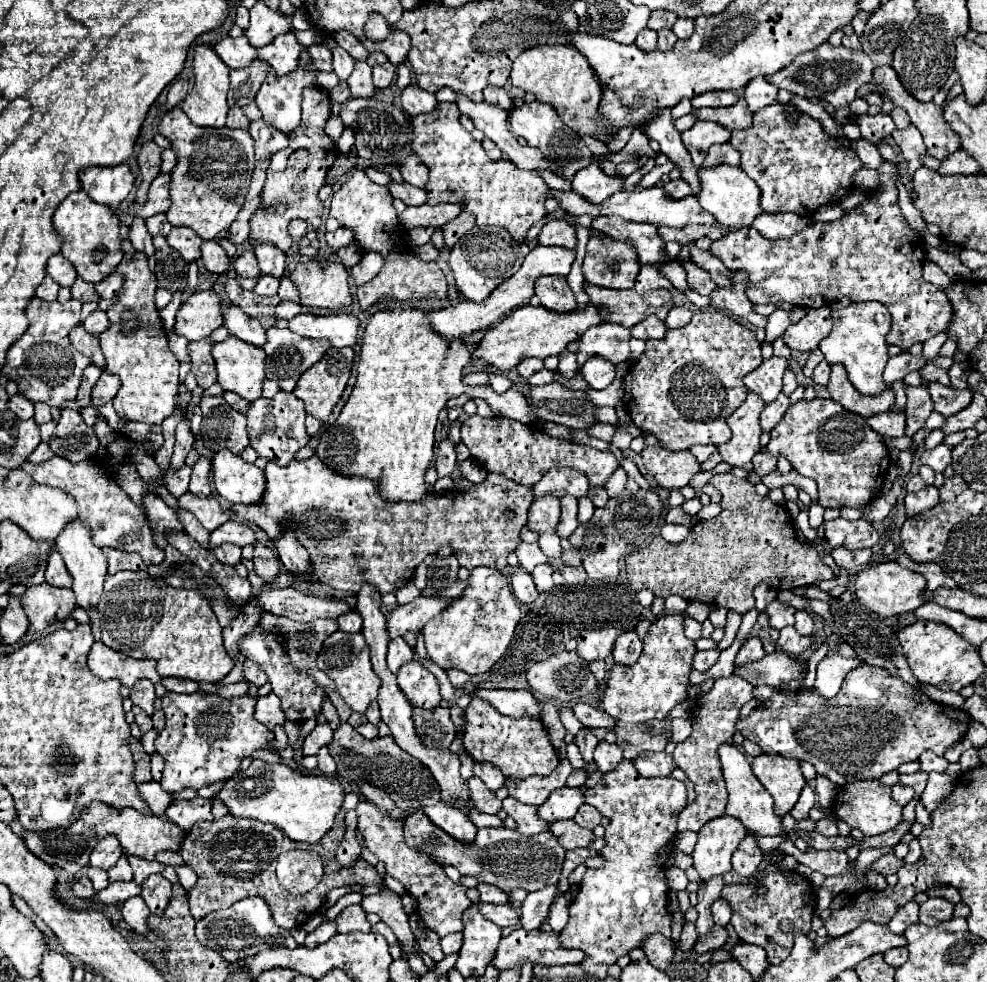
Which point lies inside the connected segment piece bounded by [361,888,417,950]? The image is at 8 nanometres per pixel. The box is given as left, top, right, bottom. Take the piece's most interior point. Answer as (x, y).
(387, 905)

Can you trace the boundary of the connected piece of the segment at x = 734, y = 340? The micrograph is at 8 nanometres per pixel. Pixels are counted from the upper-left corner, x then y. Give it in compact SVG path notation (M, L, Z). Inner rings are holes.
M717 310L697 312L687 326L667 330L663 340L647 340L643 356L625 376L623 402L633 424L657 436L669 450L687 450L693 444L719 446L731 438L727 416L747 398L743 376L761 362L761 342L753 330Z

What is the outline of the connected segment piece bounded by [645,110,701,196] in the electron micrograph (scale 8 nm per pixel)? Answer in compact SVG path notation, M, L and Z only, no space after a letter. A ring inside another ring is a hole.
M663 110L659 116L645 124L645 134L659 142L661 152L681 170L681 178L691 186L691 194L697 196L699 180L697 180L697 166L693 164L687 148L681 142L681 134L675 130L671 120L671 110Z

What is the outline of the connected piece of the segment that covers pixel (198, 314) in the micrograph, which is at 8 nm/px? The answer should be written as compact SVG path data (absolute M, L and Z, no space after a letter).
M201 290L177 312L175 334L185 336L187 340L201 340L211 336L219 326L223 326L221 296L213 290Z

